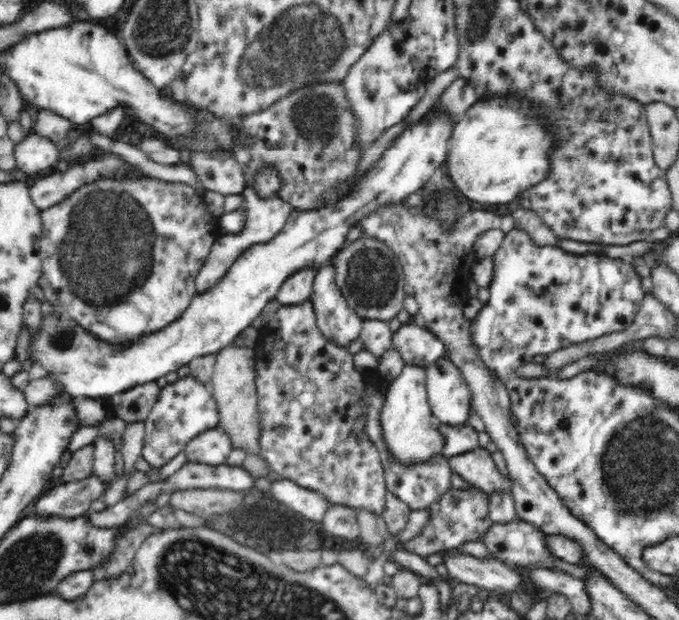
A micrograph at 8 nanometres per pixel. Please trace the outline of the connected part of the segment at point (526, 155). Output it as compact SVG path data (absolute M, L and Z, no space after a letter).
M478 100L458 118L450 137L447 168L453 190L462 194L464 203L472 200L476 204L508 204L518 200L520 192L536 184L538 176L546 172L542 148L546 148L542 132L524 119L514 103Z

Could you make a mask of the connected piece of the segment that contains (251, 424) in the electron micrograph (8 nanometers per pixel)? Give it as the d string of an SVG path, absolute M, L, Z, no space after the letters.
M227 345L215 354L215 364L208 387L215 398L220 427L232 436L234 449L245 448L247 453L259 451L259 415L255 387L256 362L254 349Z

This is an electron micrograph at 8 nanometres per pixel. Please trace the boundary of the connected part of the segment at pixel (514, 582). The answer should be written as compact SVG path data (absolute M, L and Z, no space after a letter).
M457 548L439 551L442 551L442 564L450 578L456 578L458 582L474 584L487 592L520 588L520 574L496 558L476 558Z

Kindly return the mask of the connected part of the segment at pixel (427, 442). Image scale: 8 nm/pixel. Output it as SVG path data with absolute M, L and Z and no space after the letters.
M414 365L405 366L390 384L386 398L379 409L380 440L383 441L387 461L401 470L426 466L436 459L448 457L444 454L444 438L438 421L429 405L426 373Z

